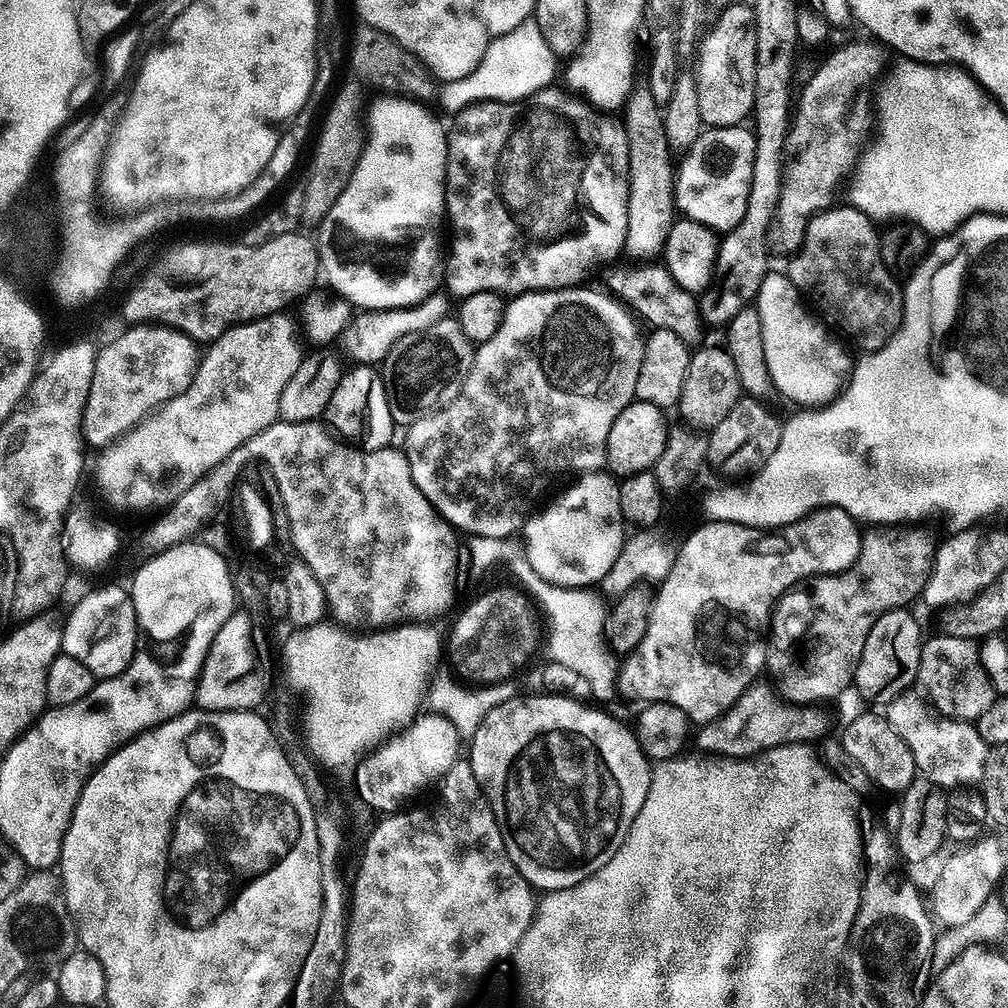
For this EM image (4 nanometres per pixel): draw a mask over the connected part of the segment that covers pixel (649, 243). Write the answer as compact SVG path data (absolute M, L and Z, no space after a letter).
M647 90L633 91L622 108L623 114L628 138L628 229L623 251L644 260L640 262L648 262L661 253L674 223L673 153L664 133L661 105L654 102Z

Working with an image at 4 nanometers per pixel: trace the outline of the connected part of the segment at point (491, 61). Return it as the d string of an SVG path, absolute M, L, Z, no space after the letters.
M525 22L510 30L510 34L494 38L476 69L466 78L447 81L438 100L456 113L471 109L481 102L499 102L504 106L512 106L517 103L515 100L524 100L527 96L542 91L555 74L557 77L556 64L558 58L552 53L550 46L546 46L542 30L538 30L534 22Z

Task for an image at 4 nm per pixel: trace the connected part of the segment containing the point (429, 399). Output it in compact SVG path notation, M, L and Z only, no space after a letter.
M456 318L439 320L438 322L434 322L434 326L426 326L426 330L418 330L414 334L406 334L406 338L398 338L398 342L394 342L394 346L390 346L390 354L386 354L386 358L378 368L380 377L382 378L382 386L386 390L386 402L390 406L393 425L400 426L401 424L401 426L407 426L413 424L414 422L418 422L418 418L433 416L435 412L441 412L446 406L450 406L450 402L454 402L454 398L458 398L458 394L462 390L462 382L466 382L466 374L470 374L473 351L474 344L463 333L462 326Z

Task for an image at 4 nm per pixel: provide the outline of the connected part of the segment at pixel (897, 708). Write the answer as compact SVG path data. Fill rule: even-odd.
M912 695L896 696L886 705L886 715L890 726L898 730L902 742L910 746L917 773L937 789L960 788L963 784L976 784L979 780L981 783L990 763L990 745L980 737L975 723L942 716L923 695Z

